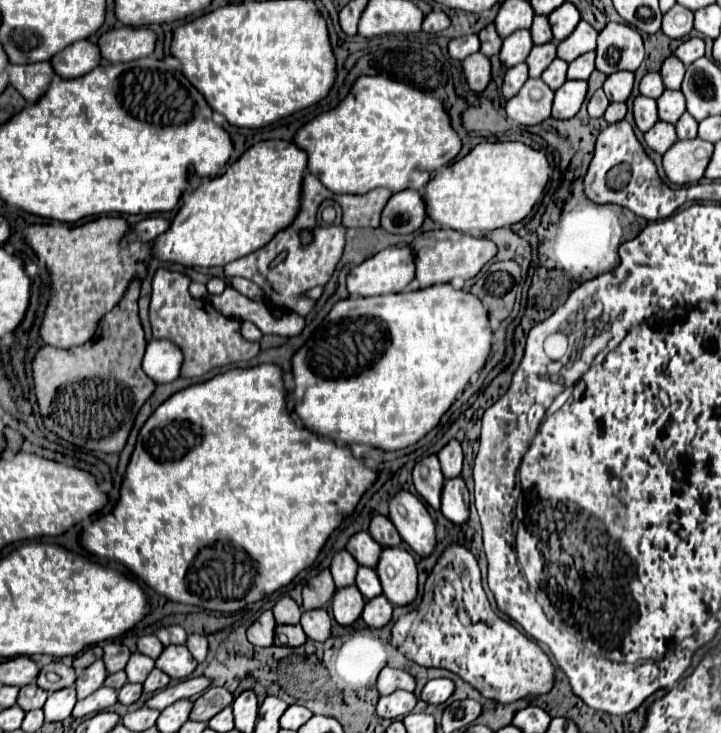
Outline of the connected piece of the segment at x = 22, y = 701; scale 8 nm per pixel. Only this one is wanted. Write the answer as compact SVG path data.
M27 684L19 690L19 698L17 698L17 706L25 712L35 710L35 708L43 708L47 700L47 692L43 692L37 684Z

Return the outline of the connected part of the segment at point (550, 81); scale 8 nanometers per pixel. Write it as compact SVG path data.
M555 58L555 60L549 64L549 68L541 74L541 80L543 80L551 90L557 90L557 88L567 80L567 78L565 78L567 66L569 66L567 62Z

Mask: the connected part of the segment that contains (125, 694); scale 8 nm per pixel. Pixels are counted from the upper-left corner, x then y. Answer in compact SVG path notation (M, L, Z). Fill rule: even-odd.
M127 682L127 684L119 690L119 702L125 704L125 706L133 704L133 702L141 696L141 690L143 690L141 684L129 684L129 682Z

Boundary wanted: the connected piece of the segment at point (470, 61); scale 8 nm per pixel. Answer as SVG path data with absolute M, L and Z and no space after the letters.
M471 54L463 60L463 74L471 92L483 92L491 80L491 64L483 54Z

